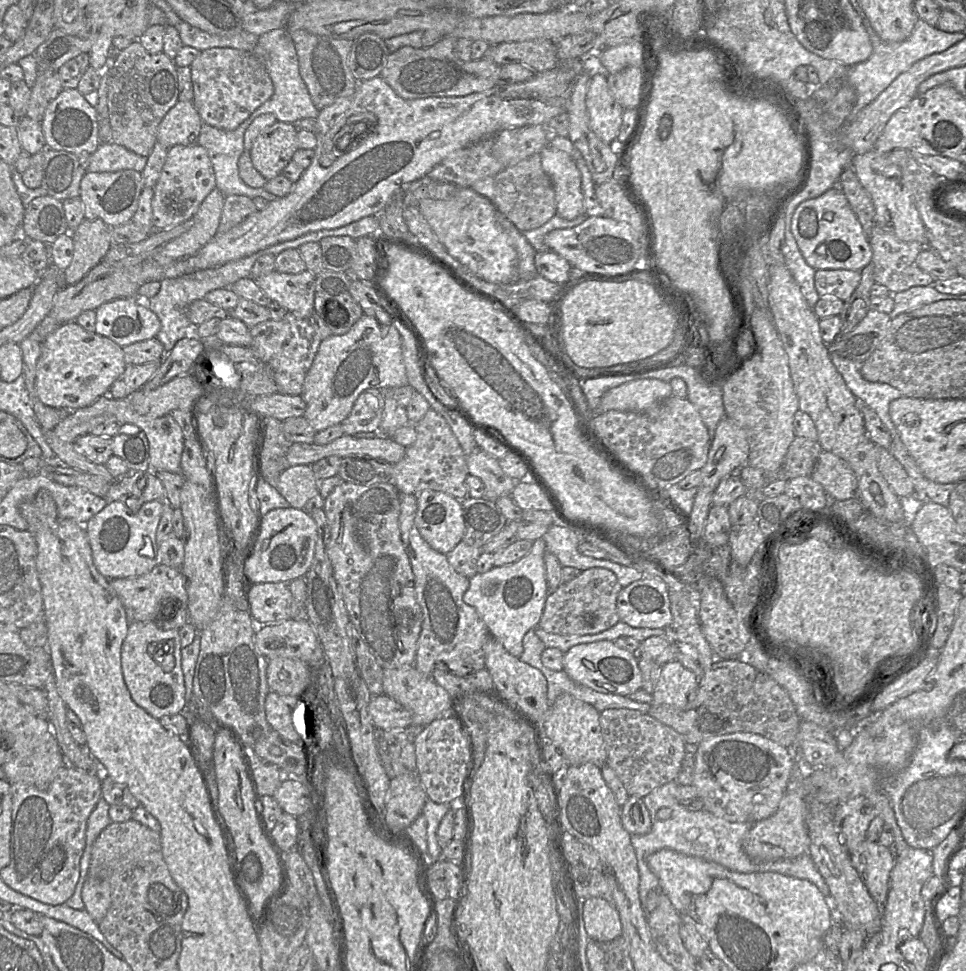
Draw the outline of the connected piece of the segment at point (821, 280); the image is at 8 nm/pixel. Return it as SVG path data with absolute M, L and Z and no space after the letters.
M816 270L814 283L819 296L835 296L845 302L861 280L860 271Z

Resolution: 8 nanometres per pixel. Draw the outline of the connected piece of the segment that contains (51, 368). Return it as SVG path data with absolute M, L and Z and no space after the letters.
M75 321L61 324L41 342L40 357L36 364L36 397L44 405L60 410L74 411L87 407L108 395L111 385L126 366L123 348L113 340L96 332L88 332Z

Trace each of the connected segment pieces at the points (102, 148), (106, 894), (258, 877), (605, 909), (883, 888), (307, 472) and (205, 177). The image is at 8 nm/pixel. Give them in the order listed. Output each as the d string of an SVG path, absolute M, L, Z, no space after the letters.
M100 143L97 150L90 154L87 172L116 172L135 170L142 172L147 157L138 155L116 143Z
M89 871L82 888L84 909L93 920L99 923L107 914L111 904L111 886L107 879L89 876Z
M225 731L215 735L212 768L217 787L217 810L231 837L233 857L238 868L240 888L247 895L255 917L260 920L266 899L276 891L282 880L281 864L275 848L260 826L254 795L247 778L239 747Z
M603 898L586 899L584 925L590 939L608 942L622 935L622 924L616 907Z
M865 839L852 853L851 860L871 896L883 906L888 897L890 873L895 865L893 849Z
M295 465L281 473L276 489L291 507L303 509L309 499L319 493L319 480L311 465Z
M198 143L168 149L152 200L154 229L172 228L193 217L206 196L216 188L214 170L206 149Z

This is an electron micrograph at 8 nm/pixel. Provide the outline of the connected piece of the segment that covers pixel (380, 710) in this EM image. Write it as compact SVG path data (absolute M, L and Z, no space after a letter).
M384 694L372 696L368 711L375 728L406 731L412 726L412 715L409 710Z

